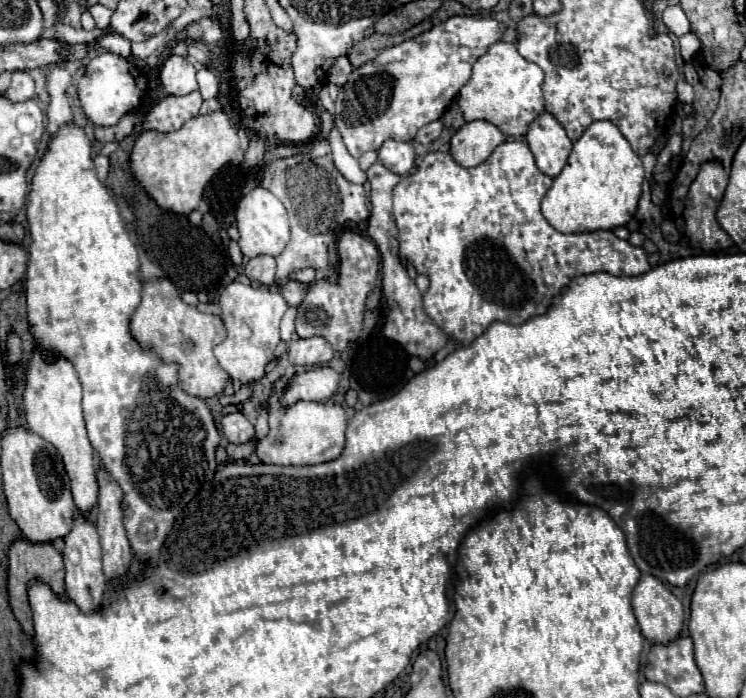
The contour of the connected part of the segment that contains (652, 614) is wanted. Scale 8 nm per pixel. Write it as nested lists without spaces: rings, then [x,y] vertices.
[[[640,577],[632,593],[632,607],[642,635],[652,645],[668,645],[678,637],[684,621],[684,607],[656,577]]]

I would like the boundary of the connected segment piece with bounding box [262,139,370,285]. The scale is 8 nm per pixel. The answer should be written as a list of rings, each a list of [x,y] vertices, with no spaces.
[[[318,139],[310,153],[300,153],[294,157],[270,159],[266,163],[266,173],[262,187],[274,193],[286,207],[290,217],[292,239],[288,247],[276,257],[276,285],[288,281],[288,273],[304,267],[322,269],[328,265],[328,245],[334,243],[338,225],[346,221],[366,221],[370,211],[362,185],[354,185],[342,177],[332,161],[332,151],[328,139]]]

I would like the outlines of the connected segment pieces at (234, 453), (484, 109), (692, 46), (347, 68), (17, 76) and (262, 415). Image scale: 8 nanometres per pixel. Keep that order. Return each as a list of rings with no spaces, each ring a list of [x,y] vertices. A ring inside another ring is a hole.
[[[250,439],[248,443],[242,443],[242,445],[234,445],[234,443],[230,443],[230,445],[226,447],[226,451],[228,451],[230,459],[234,459],[234,461],[242,461],[242,459],[246,459],[246,457],[250,457],[250,455],[254,453],[256,443],[258,443],[256,439]]]
[[[494,43],[472,67],[472,79],[458,93],[458,107],[462,109],[464,121],[488,121],[496,125],[504,135],[524,135],[530,121],[544,111],[542,99],[544,73],[538,65],[526,61],[514,43]]]
[[[686,33],[680,37],[680,53],[682,53],[684,61],[694,61],[698,49],[700,49],[700,41],[696,39],[694,33]]]
[[[340,57],[340,59],[334,61],[334,65],[332,65],[332,69],[330,69],[330,73],[328,73],[328,81],[334,83],[334,85],[338,85],[338,87],[342,87],[342,85],[346,83],[350,71],[352,71],[352,65],[350,65],[348,57]]]
[[[14,71],[12,83],[10,83],[8,91],[4,93],[4,97],[14,103],[34,99],[34,81],[30,79],[30,75],[26,71]]]
[[[256,405],[256,411],[258,411],[258,417],[256,417],[256,437],[262,439],[266,433],[268,433],[268,413],[262,405]]]

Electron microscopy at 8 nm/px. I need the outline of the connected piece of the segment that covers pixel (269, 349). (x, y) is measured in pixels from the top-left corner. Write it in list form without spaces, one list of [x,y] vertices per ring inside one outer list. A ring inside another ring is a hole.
[[[234,281],[224,287],[220,295],[220,307],[228,337],[214,349],[218,363],[230,373],[232,379],[240,379],[242,383],[260,381],[264,377],[266,365],[274,359],[274,349],[280,341],[280,321],[288,309],[288,303],[284,301],[280,289],[274,285],[260,287]]]

